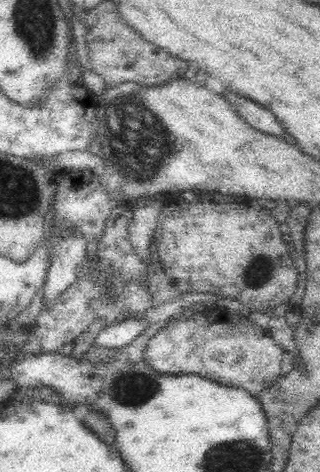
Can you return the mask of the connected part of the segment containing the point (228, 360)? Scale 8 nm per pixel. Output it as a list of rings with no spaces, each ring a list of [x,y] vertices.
[[[209,306],[191,316],[172,316],[166,326],[148,339],[143,361],[162,375],[196,374],[225,386],[245,389],[257,397],[284,373],[287,355],[270,337],[270,332],[262,331],[238,313],[234,319],[234,314],[221,306]]]

